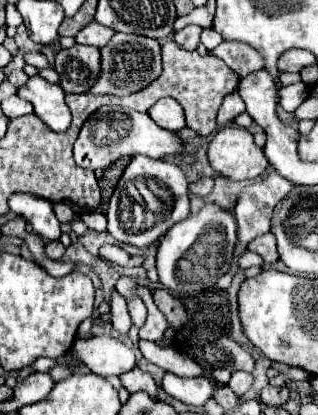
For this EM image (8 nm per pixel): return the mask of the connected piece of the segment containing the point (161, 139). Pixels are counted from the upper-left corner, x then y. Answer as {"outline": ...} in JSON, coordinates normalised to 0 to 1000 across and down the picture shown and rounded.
{"outline":[[[324,255],[299,265],[261,299],[242,337],[236,337],[236,390],[255,405],[311,410],[336,405],[381,376],[469,376],[469,381],[519,381],[544,371],[575,366],[575,337],[557,328],[557,318],[500,308],[469,275],[443,275],[431,265],[393,260],[393,255]]]}

